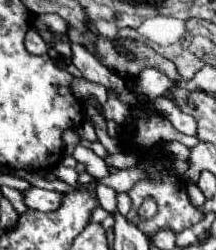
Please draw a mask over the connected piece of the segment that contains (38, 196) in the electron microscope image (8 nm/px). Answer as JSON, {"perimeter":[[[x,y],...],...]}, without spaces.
{"perimeter":[[[31,187],[25,191],[27,207],[37,209],[37,211],[55,211],[61,207],[61,201],[63,201],[63,193],[59,191],[37,189],[37,187]]]}

